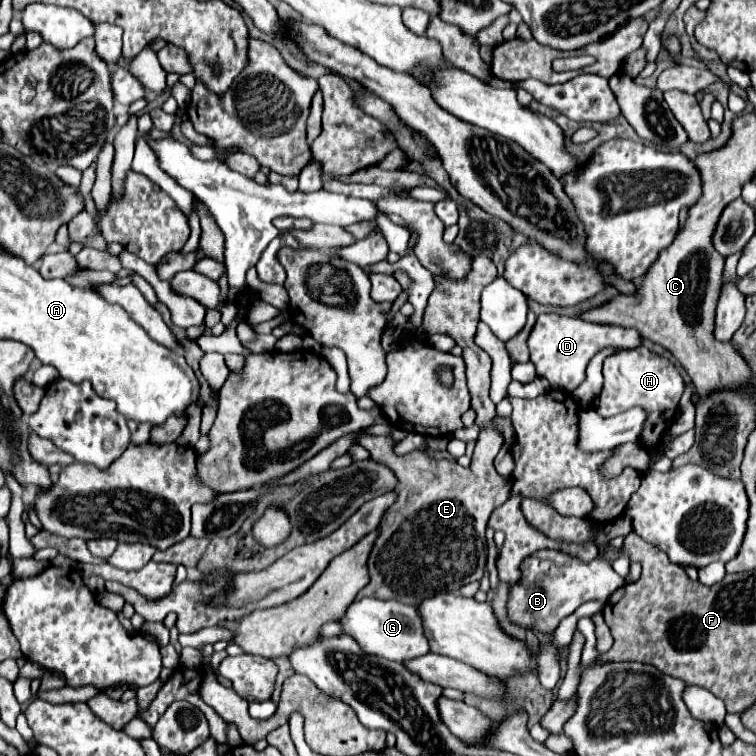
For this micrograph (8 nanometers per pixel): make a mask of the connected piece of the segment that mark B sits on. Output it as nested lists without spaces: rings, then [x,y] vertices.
[[[538,551],[524,559],[520,583],[510,587],[508,615],[520,627],[552,633],[558,623],[572,615],[582,603],[592,599],[606,603],[616,589],[624,587],[624,583],[626,581],[612,569],[612,565],[600,557],[592,563],[580,563],[558,551]]]

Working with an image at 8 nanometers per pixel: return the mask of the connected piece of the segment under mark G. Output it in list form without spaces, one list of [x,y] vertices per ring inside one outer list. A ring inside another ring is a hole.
[[[366,597],[366,599],[354,601],[348,607],[346,615],[342,617],[342,625],[344,625],[344,631],[348,635],[352,635],[360,643],[360,647],[364,647],[364,651],[370,651],[376,657],[404,663],[408,659],[420,657],[420,655],[430,651],[428,639],[424,635],[420,613],[412,605],[402,605],[398,601],[382,601],[382,599],[368,599]]]

